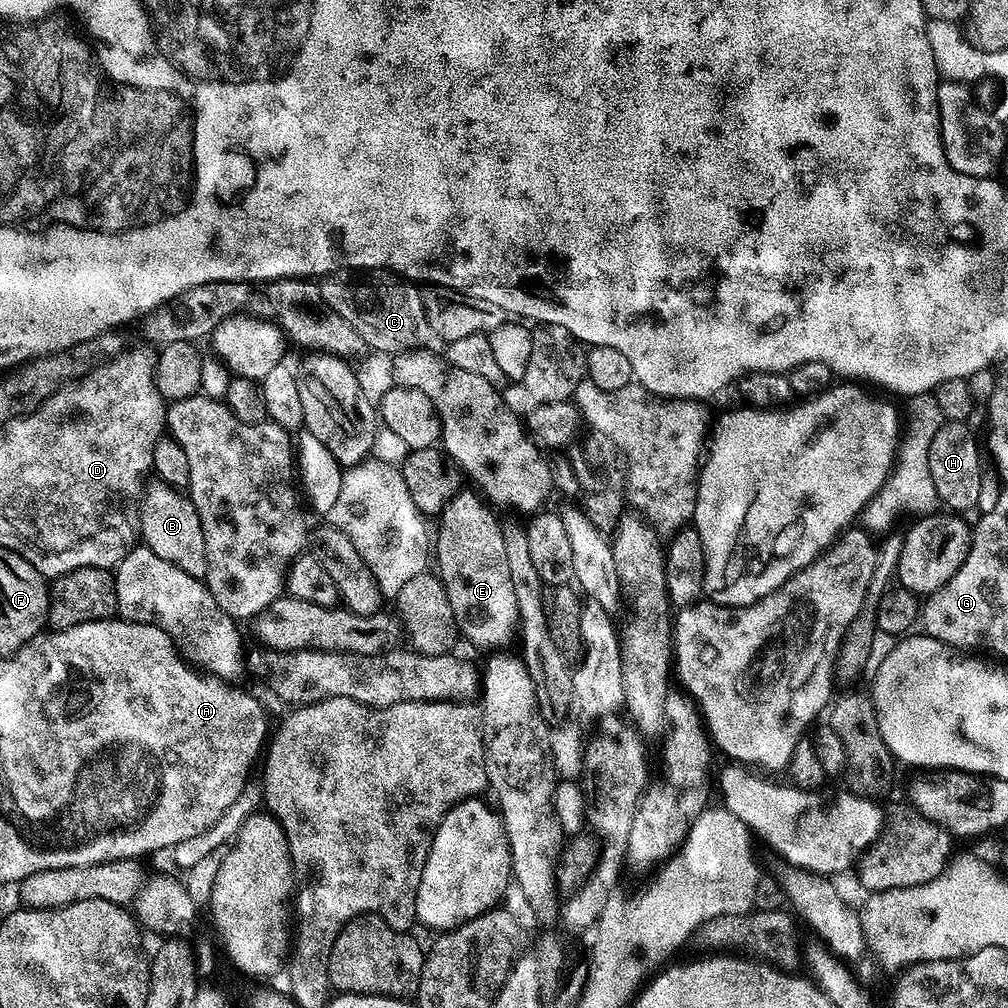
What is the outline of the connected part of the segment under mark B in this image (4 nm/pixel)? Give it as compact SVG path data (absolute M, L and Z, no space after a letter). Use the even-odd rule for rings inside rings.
M155 479L154 482L145 485L141 496L140 536L143 547L154 550L158 558L166 558L166 562L178 566L178 570L186 570L186 574L207 577L206 542L202 534L202 522L191 495L162 479Z

